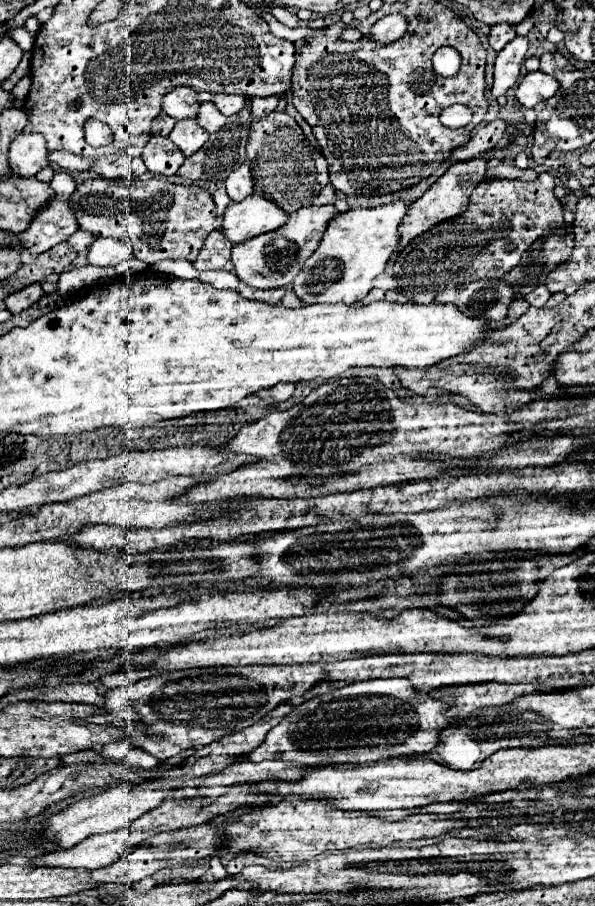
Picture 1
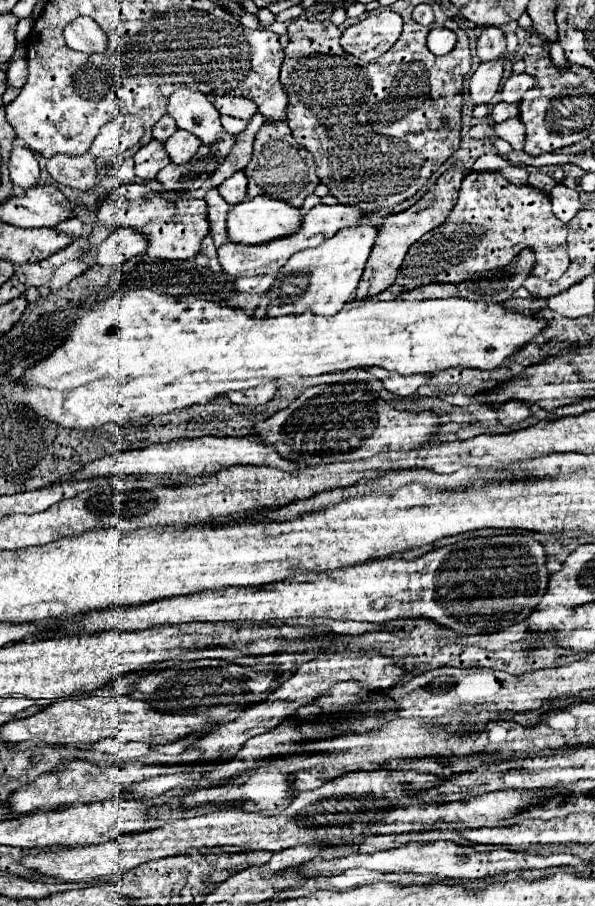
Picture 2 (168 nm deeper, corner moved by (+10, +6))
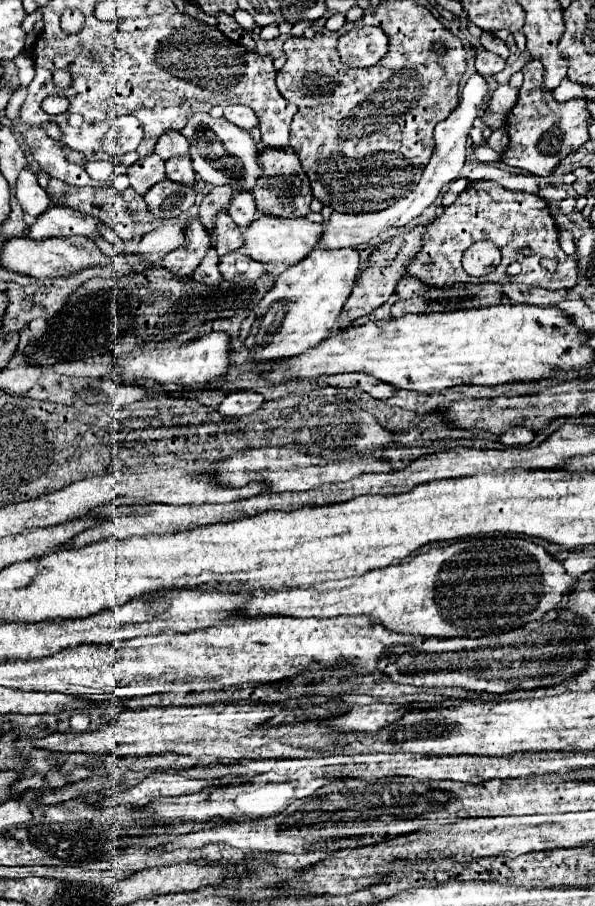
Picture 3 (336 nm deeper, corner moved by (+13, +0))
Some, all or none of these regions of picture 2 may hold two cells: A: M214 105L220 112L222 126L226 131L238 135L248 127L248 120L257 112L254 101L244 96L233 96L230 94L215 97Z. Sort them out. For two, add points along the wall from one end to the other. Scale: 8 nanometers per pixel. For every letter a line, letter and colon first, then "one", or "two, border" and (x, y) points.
A: two, border (221, 115), (228, 114), (247, 121)

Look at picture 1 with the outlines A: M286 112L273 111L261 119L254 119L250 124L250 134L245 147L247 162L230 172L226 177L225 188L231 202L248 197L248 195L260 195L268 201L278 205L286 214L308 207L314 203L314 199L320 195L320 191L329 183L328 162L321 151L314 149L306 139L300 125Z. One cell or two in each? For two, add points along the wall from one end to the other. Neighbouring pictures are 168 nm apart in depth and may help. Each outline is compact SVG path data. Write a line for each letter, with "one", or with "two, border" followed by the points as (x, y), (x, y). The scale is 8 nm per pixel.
A: two, border (248, 162), (251, 178), (253, 193)

